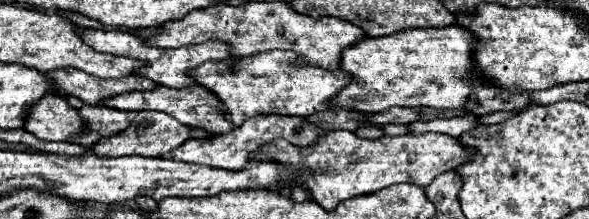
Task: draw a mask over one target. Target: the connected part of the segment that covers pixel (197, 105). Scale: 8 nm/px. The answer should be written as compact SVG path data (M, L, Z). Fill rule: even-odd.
M201 85L191 87L191 89L159 87L159 89L153 89L153 91L121 93L119 97L107 99L105 105L107 107L113 107L113 109L125 109L125 111L143 111L143 109L163 111L163 113L175 117L183 125L197 127L197 129L205 129L207 133L213 133L213 135L229 133L233 129L233 123L229 121L229 113L225 113L225 105L221 105L221 99L219 97L213 97L213 93L209 93L209 89L201 89Z

